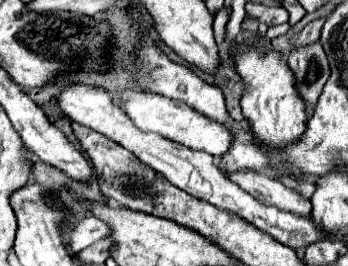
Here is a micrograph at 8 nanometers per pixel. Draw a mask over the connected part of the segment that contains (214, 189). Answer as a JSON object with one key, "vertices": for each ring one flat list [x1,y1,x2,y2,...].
{"vertices":[[67,84,67,88,57,96,57,108,65,116,69,116,73,122,87,126,87,128,107,136,109,140,117,142,119,146,127,148,139,160,143,160,145,164,149,164,151,168,161,172,177,188,185,190,191,196,205,200,205,202,209,202,209,204,213,204,221,210,235,212,237,216,241,216,243,220,247,220,255,228,267,232,269,236,277,238,281,244,285,244,289,248,305,248,307,244,315,242,321,236,321,232,315,228,315,222,311,218,301,218,301,216,295,216,291,212,283,212,279,208,259,204,253,196,249,196,247,192,241,192,241,188,237,188,237,184,229,182,227,176,213,164,213,156,209,156,207,152,197,152,197,150,185,148,185,146,181,146,173,140,165,140,163,136,145,134,145,132,137,130,131,124,131,120,127,118,127,114,121,112,121,108,117,108,117,104,113,102,113,96,101,86]]}

